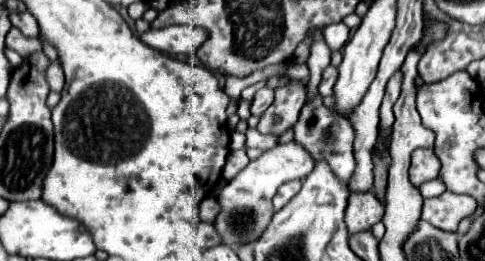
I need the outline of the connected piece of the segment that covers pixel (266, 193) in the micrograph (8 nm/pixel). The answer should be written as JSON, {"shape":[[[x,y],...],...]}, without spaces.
{"shape":[[[290,140],[286,144],[276,144],[274,148],[266,150],[260,158],[252,160],[236,178],[232,178],[220,192],[218,202],[222,206],[214,226],[220,230],[220,236],[224,238],[224,244],[244,244],[244,242],[256,242],[268,226],[274,208],[272,198],[278,192],[278,188],[290,180],[302,180],[312,172],[314,158],[304,150],[302,144],[296,140]]]}

